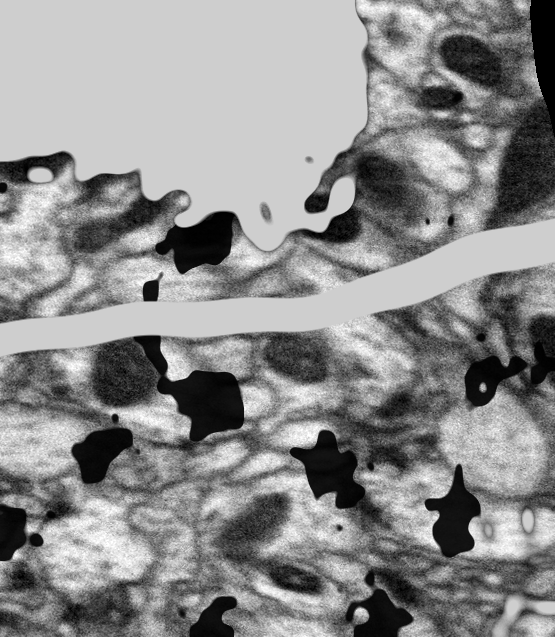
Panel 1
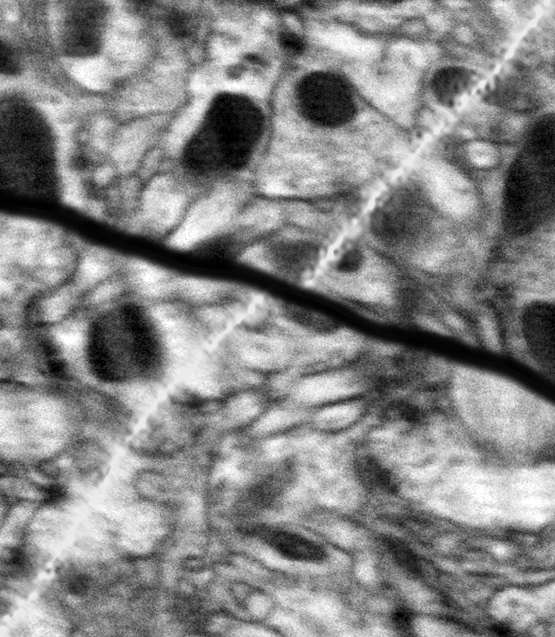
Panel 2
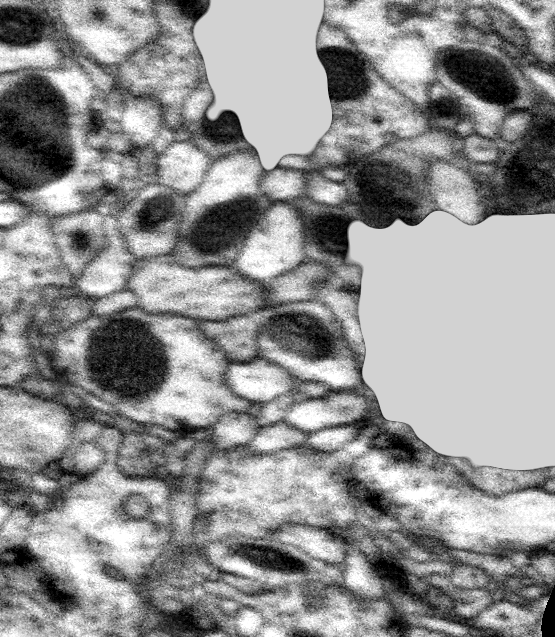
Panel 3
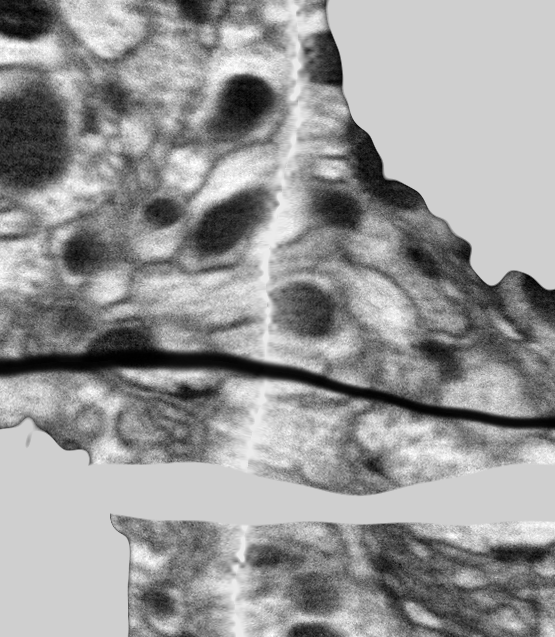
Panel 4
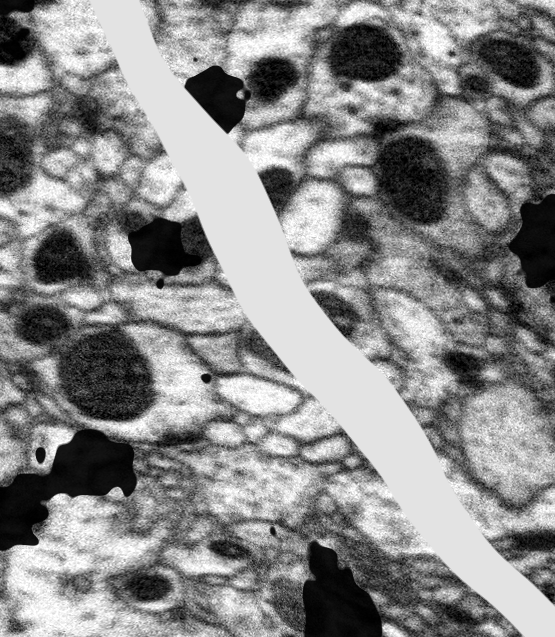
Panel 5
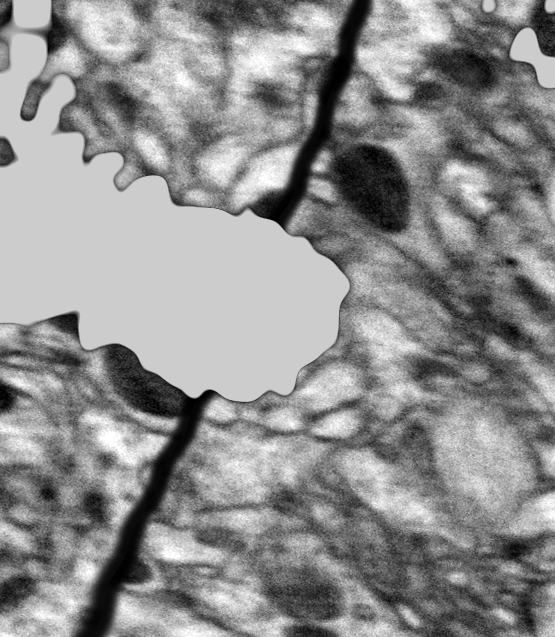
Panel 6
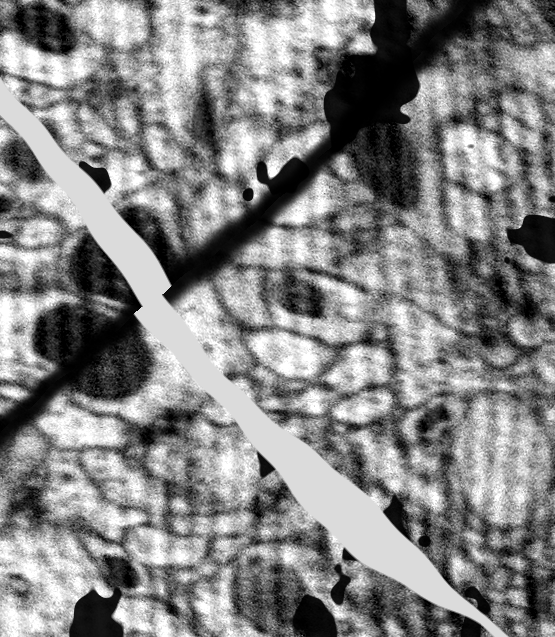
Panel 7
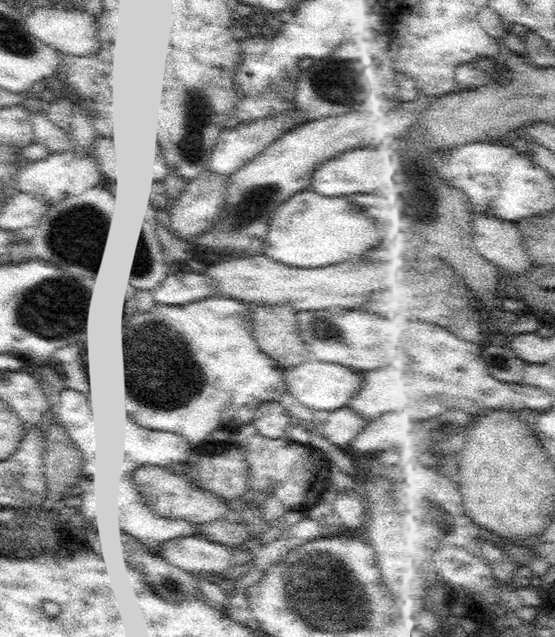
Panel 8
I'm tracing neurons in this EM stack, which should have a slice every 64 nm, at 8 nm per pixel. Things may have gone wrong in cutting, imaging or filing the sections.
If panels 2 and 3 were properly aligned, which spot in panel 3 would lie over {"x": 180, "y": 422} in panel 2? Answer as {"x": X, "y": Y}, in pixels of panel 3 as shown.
{"x": 168, "y": 447}

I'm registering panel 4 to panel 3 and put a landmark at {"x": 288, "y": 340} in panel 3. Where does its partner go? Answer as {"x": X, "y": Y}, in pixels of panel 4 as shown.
{"x": 284, "y": 321}

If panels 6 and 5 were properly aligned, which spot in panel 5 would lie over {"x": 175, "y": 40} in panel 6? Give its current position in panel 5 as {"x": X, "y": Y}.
{"x": 178, "y": 27}

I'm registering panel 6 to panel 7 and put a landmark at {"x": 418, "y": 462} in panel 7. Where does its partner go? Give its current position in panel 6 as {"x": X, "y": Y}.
{"x": 398, "y": 477}

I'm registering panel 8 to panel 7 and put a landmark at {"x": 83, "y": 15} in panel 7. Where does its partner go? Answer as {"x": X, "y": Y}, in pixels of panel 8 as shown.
{"x": 38, "y": 21}

